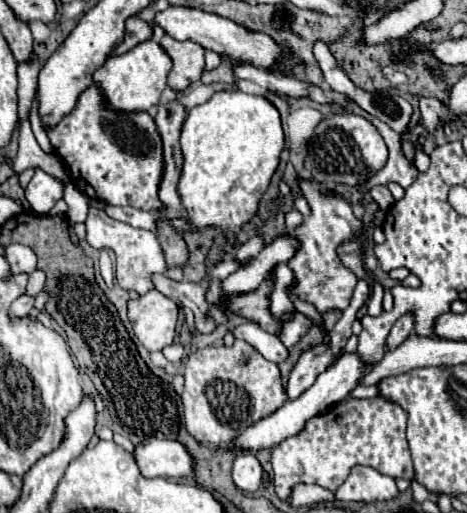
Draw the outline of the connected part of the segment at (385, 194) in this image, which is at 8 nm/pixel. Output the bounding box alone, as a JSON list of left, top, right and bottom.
[371,186,395,212]

